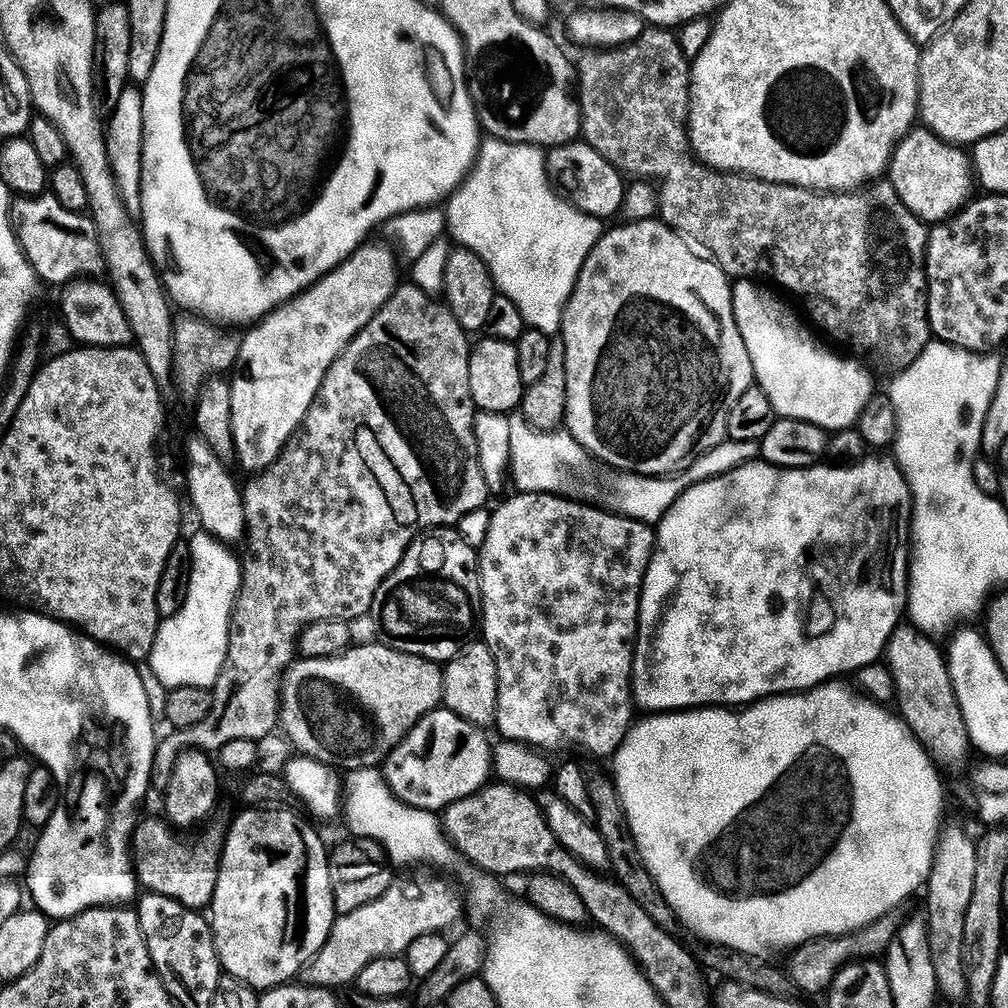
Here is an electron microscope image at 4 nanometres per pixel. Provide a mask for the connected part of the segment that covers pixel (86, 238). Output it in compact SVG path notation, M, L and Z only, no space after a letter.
M51 194L17 199L11 207L11 219L21 250L45 285L67 286L81 278L96 278L105 271L95 224L87 215L66 210Z

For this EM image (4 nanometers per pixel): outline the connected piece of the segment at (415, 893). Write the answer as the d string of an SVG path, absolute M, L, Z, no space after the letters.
M420 876L417 880L400 880L397 879L388 890L386 894L382 894L382 898L378 898L374 902L370 902L366 906L362 906L358 910L354 910L350 914L345 916L340 916L339 919L333 923L332 933L328 936L328 940L323 946L318 950L318 954L313 956L307 964L304 965L302 969L302 980L305 985L309 988L326 988L329 990L341 990L340 988L347 989L349 986L355 985L358 974L362 974L362 970L366 970L366 966L370 966L370 962L378 962L378 958L390 958L391 956L400 958L405 955L408 951L408 947L414 942L418 942L418 938L423 936L434 936L437 934L447 933L447 928L455 922L460 916L460 904L462 908L462 900L452 893L452 888L444 880L439 880L436 876Z

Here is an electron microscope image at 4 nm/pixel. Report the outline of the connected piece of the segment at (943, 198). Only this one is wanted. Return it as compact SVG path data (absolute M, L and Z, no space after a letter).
M931 134L916 135L901 140L892 153L891 191L925 225L943 224L968 207L973 199L974 174L970 156L963 147L942 143Z

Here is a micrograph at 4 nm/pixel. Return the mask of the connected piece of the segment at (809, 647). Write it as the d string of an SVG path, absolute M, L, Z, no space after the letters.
M749 462L741 464L732 472L724 476L714 477L712 480L702 481L686 489L672 507L664 513L658 521L656 532L656 550L652 553L652 561L648 563L648 573L644 579L644 592L640 595L640 630L636 634L636 657L632 659L632 699L637 709L645 708L648 714L667 714L670 712L682 712L697 708L710 708L713 706L751 706L761 700L767 700L774 696L786 696L797 692L810 692L819 688L821 684L827 684L837 679L834 675L834 622L836 622L836 580L830 574L830 560L832 558L858 558L864 560L864 516L846 516L846 502L838 502L838 486L822 486L822 466L810 468L773 467L765 462Z

